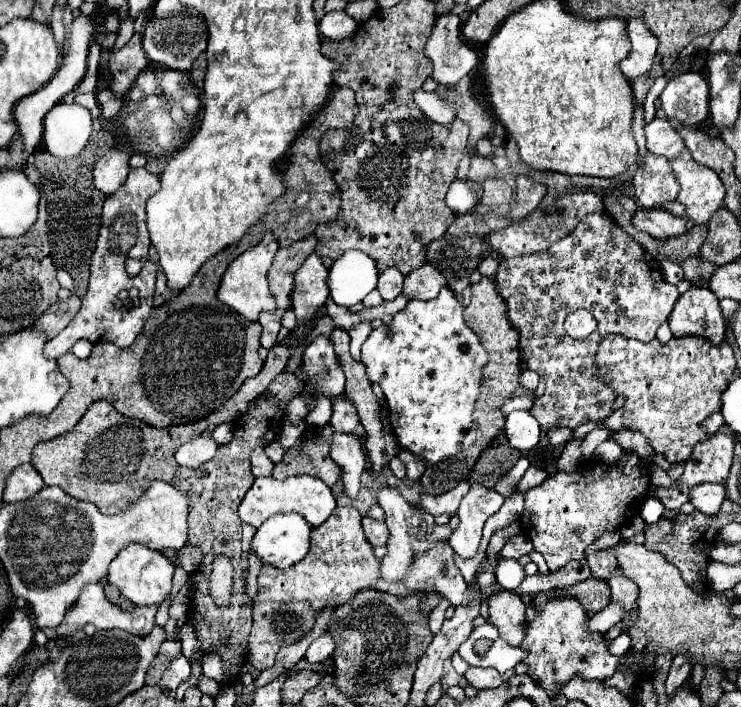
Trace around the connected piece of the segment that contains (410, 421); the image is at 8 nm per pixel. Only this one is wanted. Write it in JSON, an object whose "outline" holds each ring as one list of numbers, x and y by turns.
{"outline":[[444,287,436,299,408,301,408,305,394,315,390,325,374,329,362,345,362,363,366,365,370,381,382,387,398,443,426,465,454,457,476,441,472,413,476,409,476,397,480,395,482,369,488,361,488,353,482,347,478,335,464,323,462,311,464,305,456,299,450,287]]}

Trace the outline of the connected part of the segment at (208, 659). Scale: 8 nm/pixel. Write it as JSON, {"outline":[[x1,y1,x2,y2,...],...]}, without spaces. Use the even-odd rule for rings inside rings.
{"outline":[[218,654,205,655,202,660,202,670,208,678,215,680,219,684,223,683,222,660]]}

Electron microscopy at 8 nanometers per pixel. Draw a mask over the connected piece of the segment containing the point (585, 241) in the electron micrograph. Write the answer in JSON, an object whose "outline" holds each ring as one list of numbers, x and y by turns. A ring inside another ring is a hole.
{"outline":[[606,213,588,215,568,237,556,241,548,251,528,257,502,259,496,275,496,289,508,303,508,317,514,329,520,333,520,353,524,365,540,375,530,413,536,417,544,431,552,427,574,429,588,421,604,421,612,413,616,393,612,393,612,387,600,379,600,371,596,369,594,355,598,343,610,333,620,333,626,339,638,339,642,343,652,341,658,327,668,321,680,297,678,289,664,281,658,261,650,257,648,265,644,249,634,241,634,237,616,227,612,217],[576,309,588,309,598,321,596,331,586,339,572,339,564,331,566,315]]}

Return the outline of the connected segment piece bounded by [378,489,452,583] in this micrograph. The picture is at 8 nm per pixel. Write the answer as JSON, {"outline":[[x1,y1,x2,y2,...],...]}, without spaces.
{"outline":[[380,489,378,503,386,511,386,525,390,529,388,555,382,559,382,567,380,567,382,569,382,579,392,581,392,583,400,583,406,577,414,557,430,551,438,543,446,543,452,529,448,525,438,525,430,513,424,513,422,509,410,505,396,489]]}

